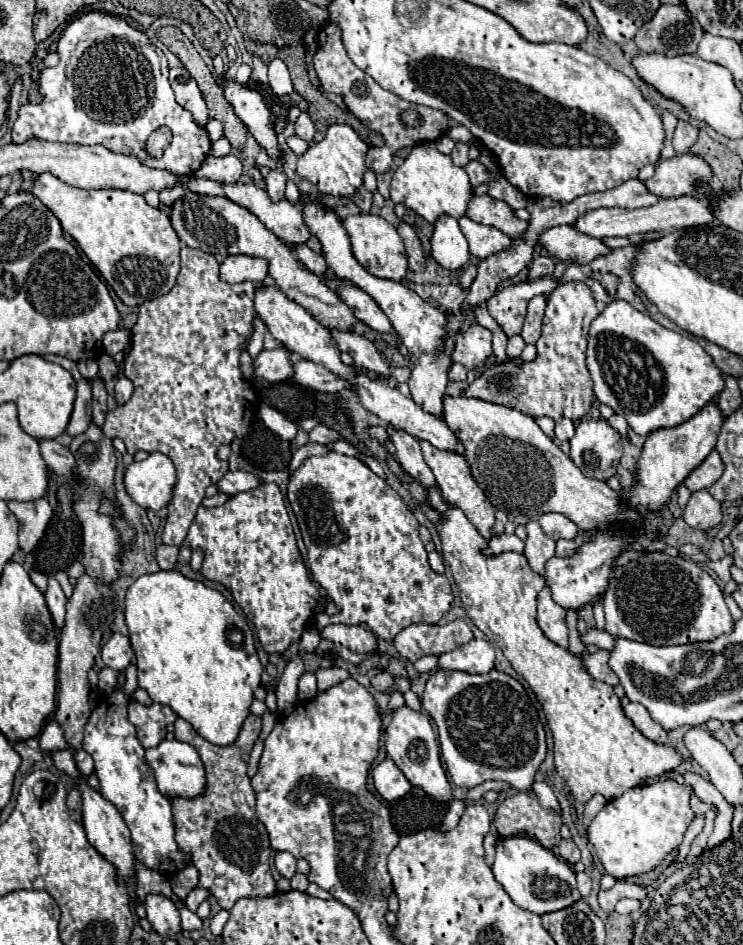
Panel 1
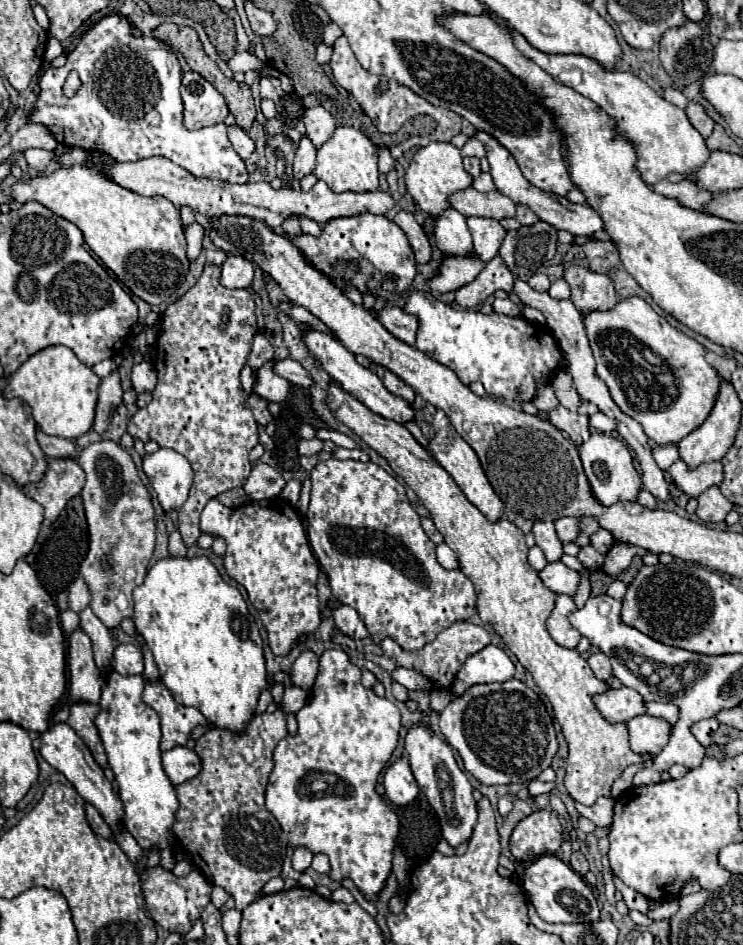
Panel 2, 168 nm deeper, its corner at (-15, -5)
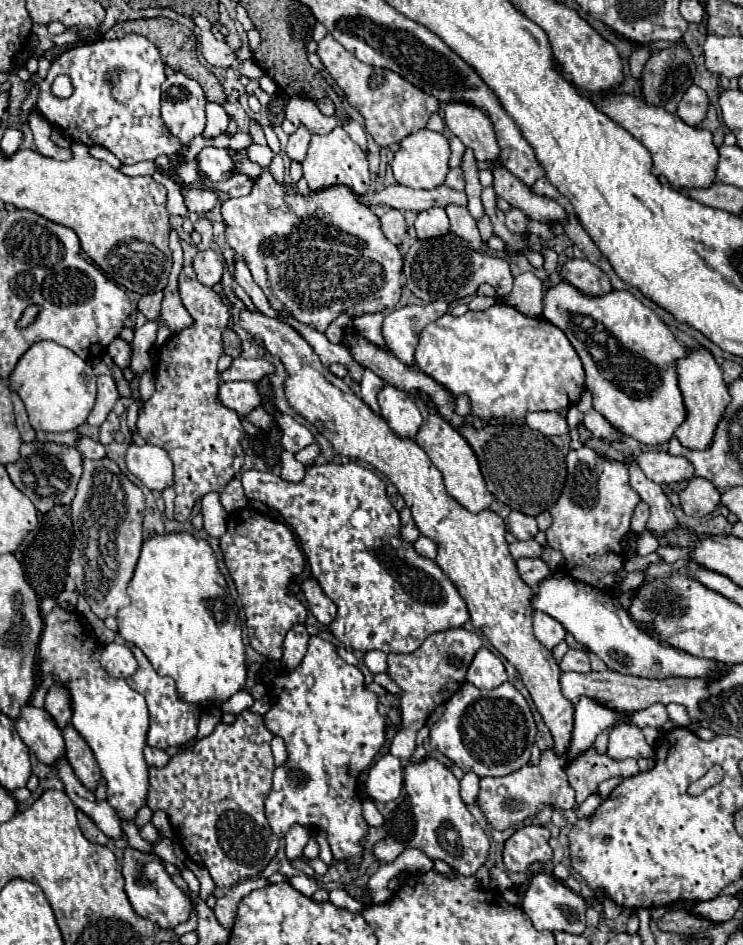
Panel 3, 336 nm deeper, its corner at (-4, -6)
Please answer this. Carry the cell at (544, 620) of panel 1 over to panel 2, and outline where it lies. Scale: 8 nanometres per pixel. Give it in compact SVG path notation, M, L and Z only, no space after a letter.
M559 594L555 608L553 608L551 616L547 618L547 630L549 630L551 638L565 648L577 648L577 644L581 640L579 630L573 628L569 622L569 614L575 610L577 610L577 606L575 606L573 598Z

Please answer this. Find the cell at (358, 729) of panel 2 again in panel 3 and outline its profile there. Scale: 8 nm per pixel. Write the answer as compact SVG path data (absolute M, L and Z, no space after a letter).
M318 635L310 637L302 663L296 669L278 675L270 689L278 689L280 695L264 715L264 723L272 735L282 737L288 749L288 761L274 769L274 785L266 797L266 819L272 827L272 833L284 837L286 831L296 823L310 829L324 829L328 833L334 859L348 861L350 867L356 867L362 855L360 841L366 837L368 829L368 823L362 817L362 803L356 795L356 779L384 745L386 719L376 709L378 695L366 687L362 671L342 661L336 653L336 647Z

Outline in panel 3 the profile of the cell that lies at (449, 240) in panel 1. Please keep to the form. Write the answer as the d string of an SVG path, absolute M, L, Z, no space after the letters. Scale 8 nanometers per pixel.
M432 207L432 209L420 211L414 221L414 229L416 229L418 239L440 237L440 233L448 233L450 223L448 223L446 211L442 207Z

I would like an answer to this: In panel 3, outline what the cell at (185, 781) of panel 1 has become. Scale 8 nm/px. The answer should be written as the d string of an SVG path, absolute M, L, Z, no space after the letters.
M146 745L146 747L144 747L144 759L146 759L146 763L148 763L150 767L160 767L160 765L166 765L170 757L166 755L166 751Z

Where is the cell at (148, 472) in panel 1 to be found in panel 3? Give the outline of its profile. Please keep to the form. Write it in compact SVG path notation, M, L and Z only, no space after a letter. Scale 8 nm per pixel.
M132 443L126 451L126 465L128 471L152 491L162 491L164 487L172 485L172 461L158 445Z

